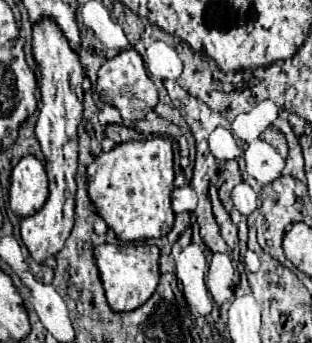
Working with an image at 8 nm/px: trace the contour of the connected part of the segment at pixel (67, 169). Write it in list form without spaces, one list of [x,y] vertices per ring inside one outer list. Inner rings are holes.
[[[42,18],[32,24],[32,56],[40,68],[42,110],[36,122],[36,138],[46,158],[44,168],[50,182],[50,196],[40,210],[26,216],[20,224],[22,240],[36,262],[56,256],[64,248],[66,238],[74,226],[74,196],[76,196],[76,168],[78,168],[78,124],[82,120],[82,80],[84,70],[80,56],[70,48],[64,32],[52,18]]]

